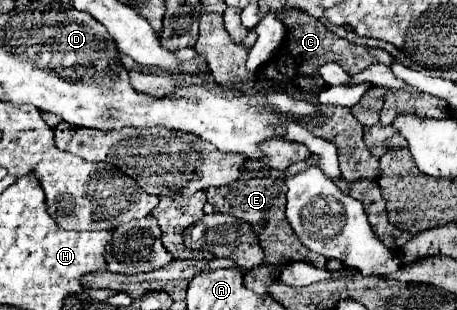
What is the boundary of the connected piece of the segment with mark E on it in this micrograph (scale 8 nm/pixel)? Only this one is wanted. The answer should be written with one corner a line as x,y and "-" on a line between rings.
278,178
236,180
228,186
206,190
208,202
214,206
214,210
222,212
222,214
232,214
234,218
238,218
242,222
248,222
252,226
256,238
258,238
258,244
264,250
262,264
244,274
244,286
248,290
252,290
254,294
264,294
268,290
268,286
280,276
282,268
286,268
286,264
298,262
302,258
312,258
312,252
296,238
294,230
290,228
290,224
284,216
286,190
288,188
286,188
284,180
278,180

